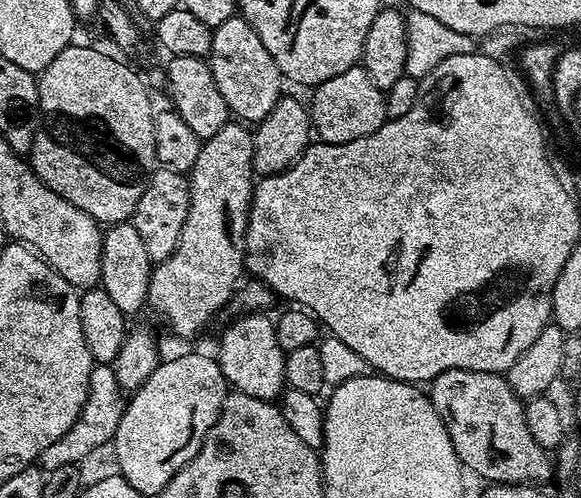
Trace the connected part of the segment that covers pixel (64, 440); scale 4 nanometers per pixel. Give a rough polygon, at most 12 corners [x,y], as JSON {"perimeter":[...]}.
{"perimeter":[[96,364],[74,426],[46,446],[43,471],[83,465],[115,441],[126,396]]}

